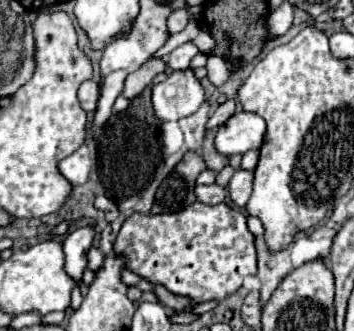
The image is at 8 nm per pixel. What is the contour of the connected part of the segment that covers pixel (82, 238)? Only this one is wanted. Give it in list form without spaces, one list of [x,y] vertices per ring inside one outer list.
[[[83,226],[75,228],[67,238],[63,240],[63,252],[65,252],[65,272],[75,280],[81,282],[81,276],[87,268],[87,250],[93,242],[93,228]]]

